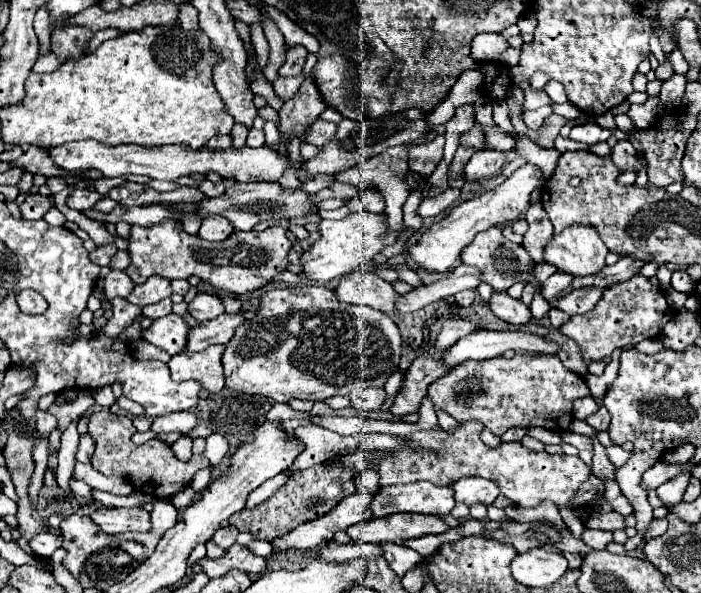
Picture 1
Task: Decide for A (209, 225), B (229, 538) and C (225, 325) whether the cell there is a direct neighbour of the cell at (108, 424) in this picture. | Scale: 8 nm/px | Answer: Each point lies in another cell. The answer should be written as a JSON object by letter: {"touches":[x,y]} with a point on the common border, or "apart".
{"A":"apart","B":"apart","C":"apart"}

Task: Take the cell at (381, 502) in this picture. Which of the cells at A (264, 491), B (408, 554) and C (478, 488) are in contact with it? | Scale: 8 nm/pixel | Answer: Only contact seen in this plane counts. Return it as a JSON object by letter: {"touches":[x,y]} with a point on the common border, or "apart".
{"A":"apart","B":"apart","C":{"touches":[453,493]}}

